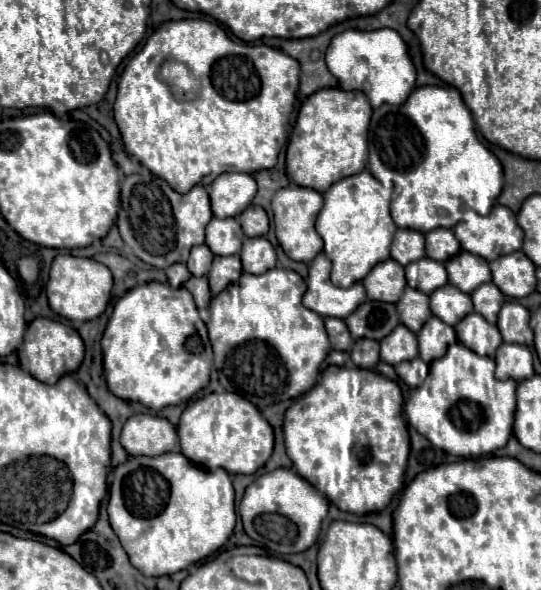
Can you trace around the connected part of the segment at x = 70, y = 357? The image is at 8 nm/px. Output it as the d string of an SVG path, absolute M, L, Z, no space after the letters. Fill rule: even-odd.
M38 317L28 324L23 344L17 350L17 355L19 365L24 371L38 381L52 385L62 375L74 373L80 367L84 359L84 343L76 329L48 317Z

